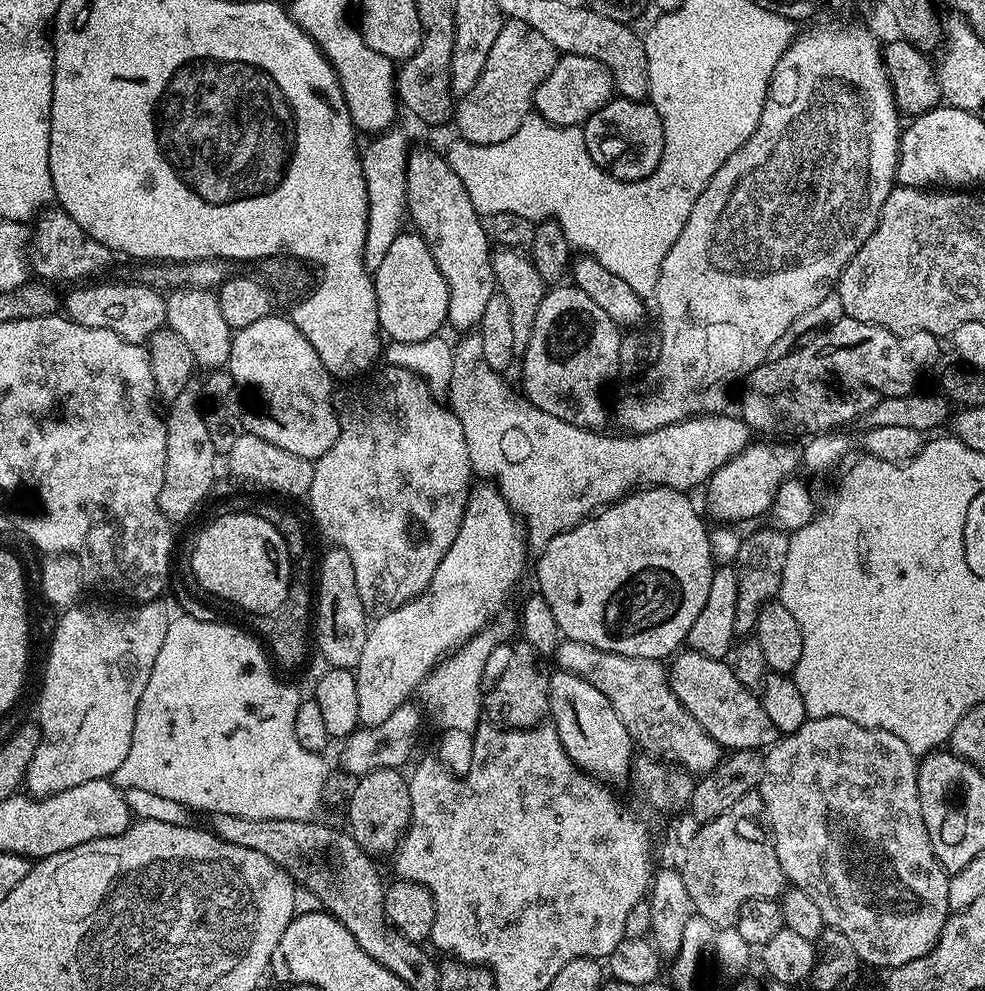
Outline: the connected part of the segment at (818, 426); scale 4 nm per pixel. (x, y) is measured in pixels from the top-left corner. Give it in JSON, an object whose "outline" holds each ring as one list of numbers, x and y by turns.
{"outline":[[847,318,840,319,827,325,823,331,813,335,807,342,801,343,795,351,790,352,786,357,772,363,765,362,758,365,743,381,742,389,744,388,744,393,740,396,738,415,753,433,761,432,764,435,761,437,764,438,800,438,796,436,802,435,803,432,808,432,807,434,831,433,841,427,839,424,848,424,851,420,859,421,880,400,894,398,895,396,909,396,912,392,917,391,921,387,920,379,935,366,936,359,940,356,940,344,941,341,928,332,910,332,906,336,899,336,898,333,886,330,882,326,874,326]]}

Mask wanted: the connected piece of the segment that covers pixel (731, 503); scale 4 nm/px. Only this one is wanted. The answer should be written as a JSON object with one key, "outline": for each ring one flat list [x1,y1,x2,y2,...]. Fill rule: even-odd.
{"outline":[[796,442,749,443,726,466,719,468,707,482,708,512,716,522,736,522,732,520,752,520,771,509,778,494,778,486,793,475,796,467,802,464,802,448]]}

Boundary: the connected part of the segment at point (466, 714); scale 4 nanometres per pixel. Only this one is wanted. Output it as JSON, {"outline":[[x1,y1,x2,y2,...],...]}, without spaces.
{"outline":[[495,626,484,628,475,636,464,641,459,648,444,657,432,673,424,679,418,689,418,700,429,713,436,712,436,720,444,728,468,728,466,732,446,732,440,738,438,756,449,771,457,774,468,772,473,758,472,732,481,723,480,683,484,680,484,671,488,668,488,659,492,651,500,644,500,632]]}

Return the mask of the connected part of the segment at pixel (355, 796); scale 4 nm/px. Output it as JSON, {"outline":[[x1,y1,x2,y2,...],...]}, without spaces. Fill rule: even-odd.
{"outline":[[379,768,355,781,352,793,348,796,347,831,373,858,387,857,396,851,410,820,410,790,408,776,399,768]]}

